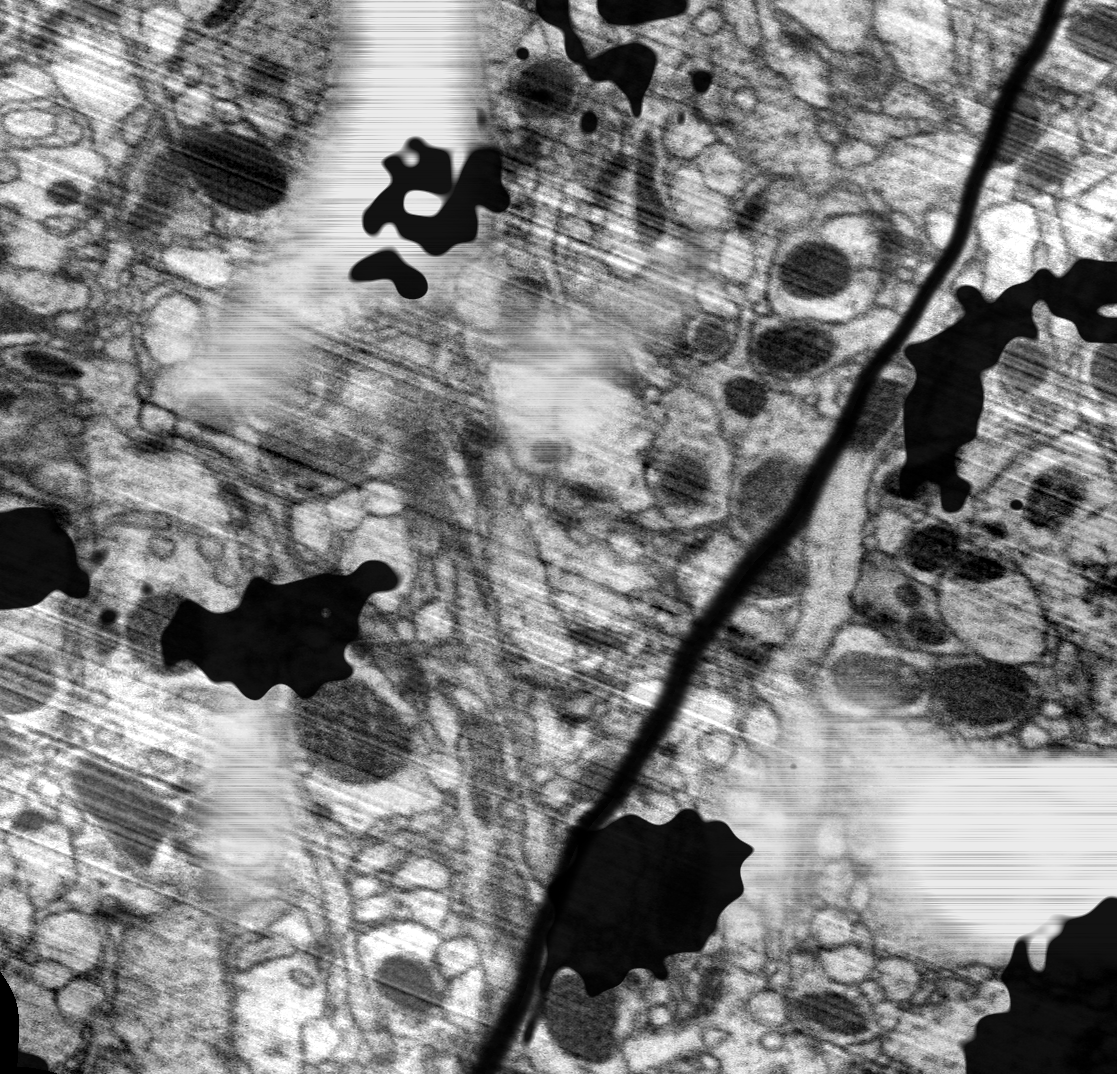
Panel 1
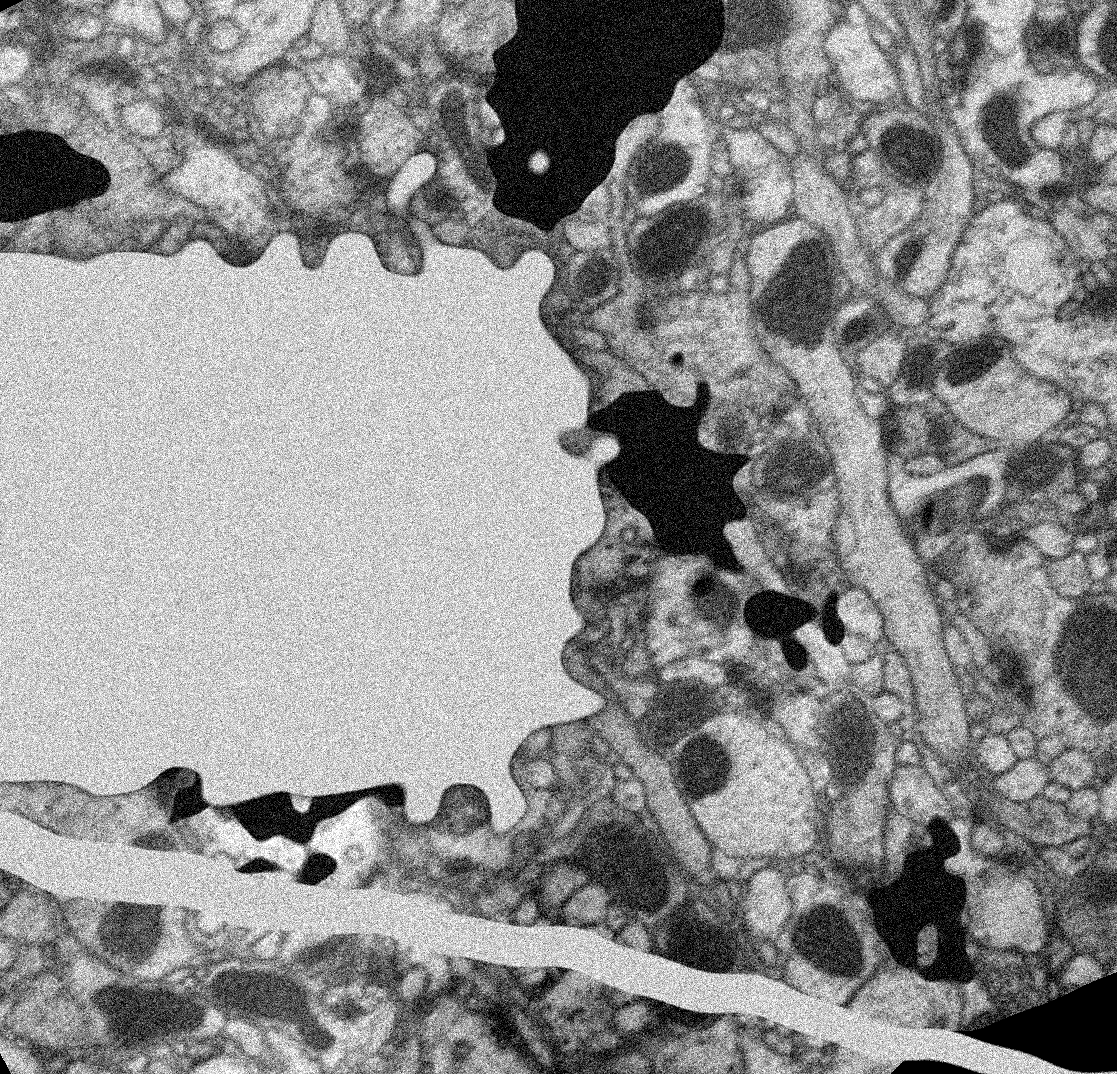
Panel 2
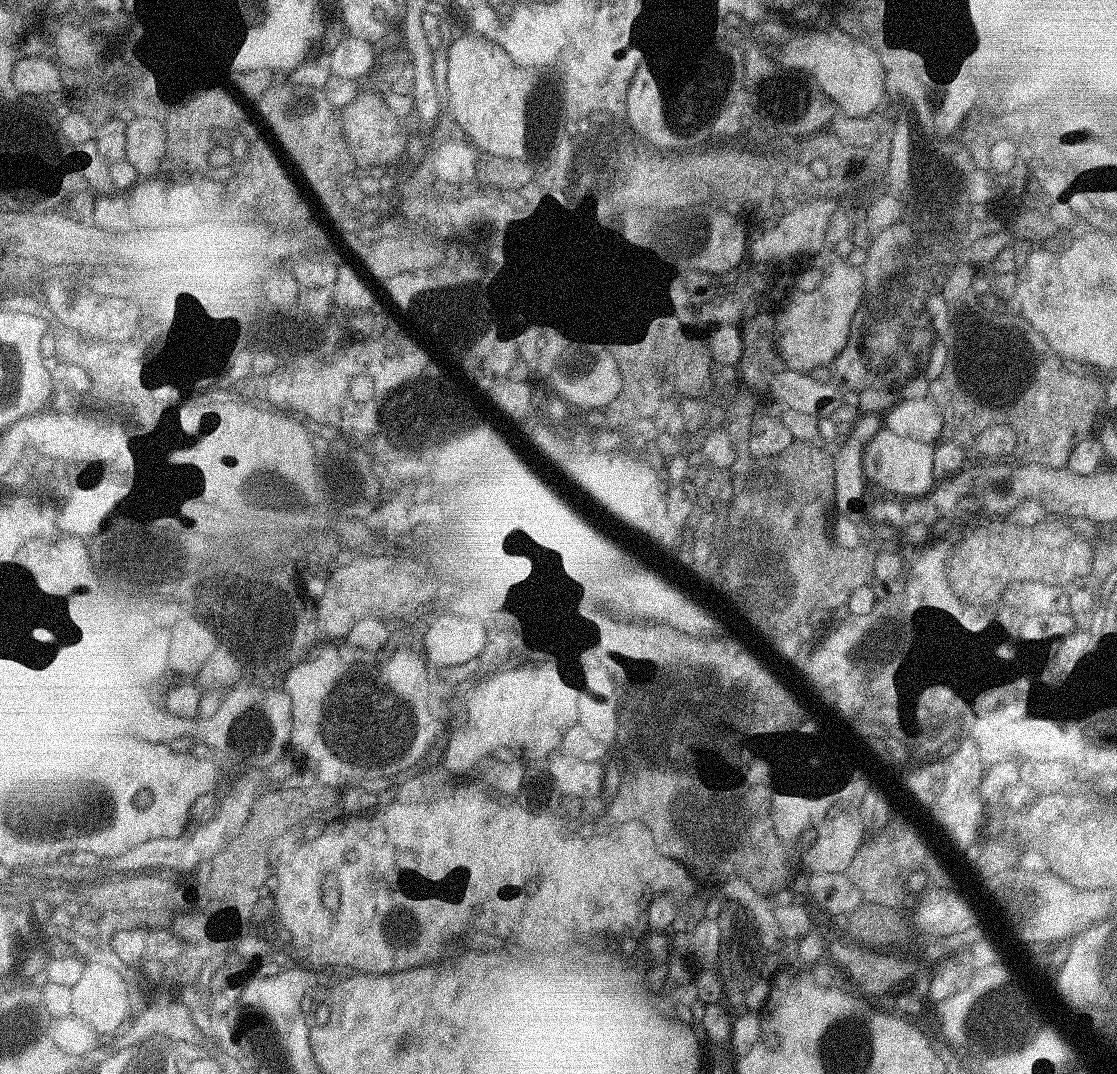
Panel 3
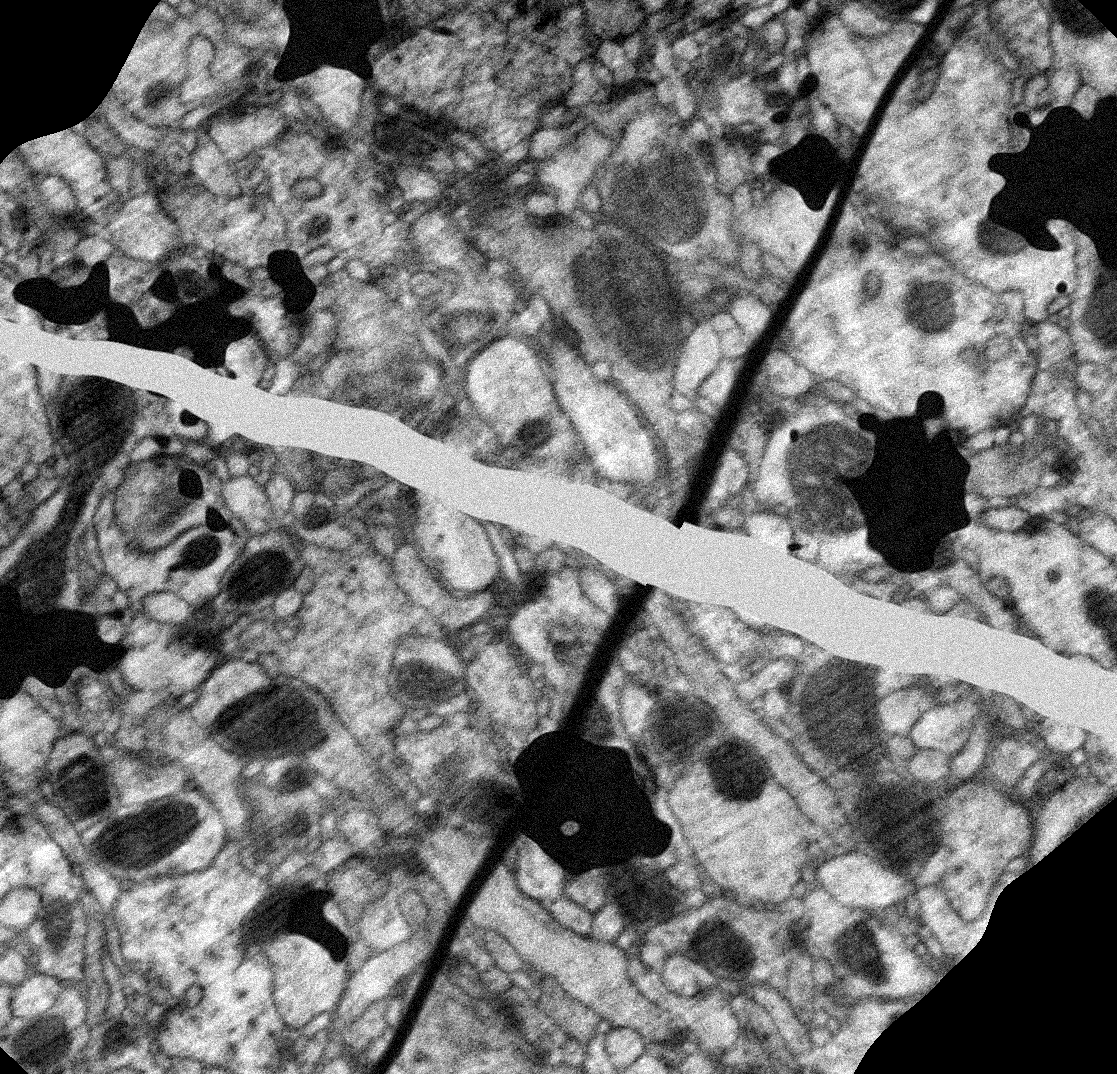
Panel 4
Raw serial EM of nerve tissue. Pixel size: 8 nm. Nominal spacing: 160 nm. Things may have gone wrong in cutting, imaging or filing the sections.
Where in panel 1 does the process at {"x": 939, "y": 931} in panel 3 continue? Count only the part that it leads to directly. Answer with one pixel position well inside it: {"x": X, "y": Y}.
{"x": 195, "y": 109}

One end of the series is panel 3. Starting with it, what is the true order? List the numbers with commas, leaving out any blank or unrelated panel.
3, 4, 2, 1

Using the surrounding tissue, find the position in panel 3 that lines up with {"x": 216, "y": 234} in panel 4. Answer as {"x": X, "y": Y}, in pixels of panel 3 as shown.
{"x": 999, "y": 545}

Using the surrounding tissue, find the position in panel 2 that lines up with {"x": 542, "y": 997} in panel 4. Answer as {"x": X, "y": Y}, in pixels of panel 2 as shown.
{"x": 975, "y": 670}

